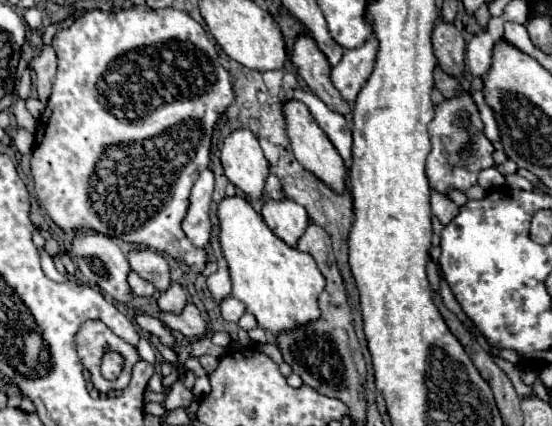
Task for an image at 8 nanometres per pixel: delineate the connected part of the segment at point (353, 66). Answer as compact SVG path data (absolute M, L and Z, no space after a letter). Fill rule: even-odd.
M370 37L358 49L346 49L342 61L332 67L330 79L346 103L354 103L358 91L368 79L376 57L376 39Z

